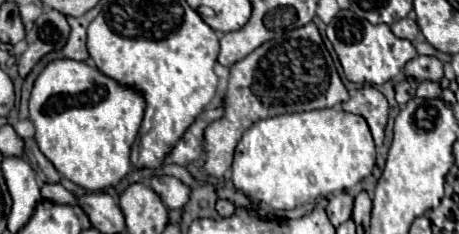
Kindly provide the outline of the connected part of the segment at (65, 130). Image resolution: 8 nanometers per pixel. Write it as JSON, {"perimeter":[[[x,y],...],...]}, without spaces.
{"perimeter":[[[70,58],[48,62],[30,96],[30,120],[36,128],[38,148],[62,176],[92,192],[116,186],[130,172],[130,150],[144,108],[146,102],[140,90],[122,86],[98,68]]]}

